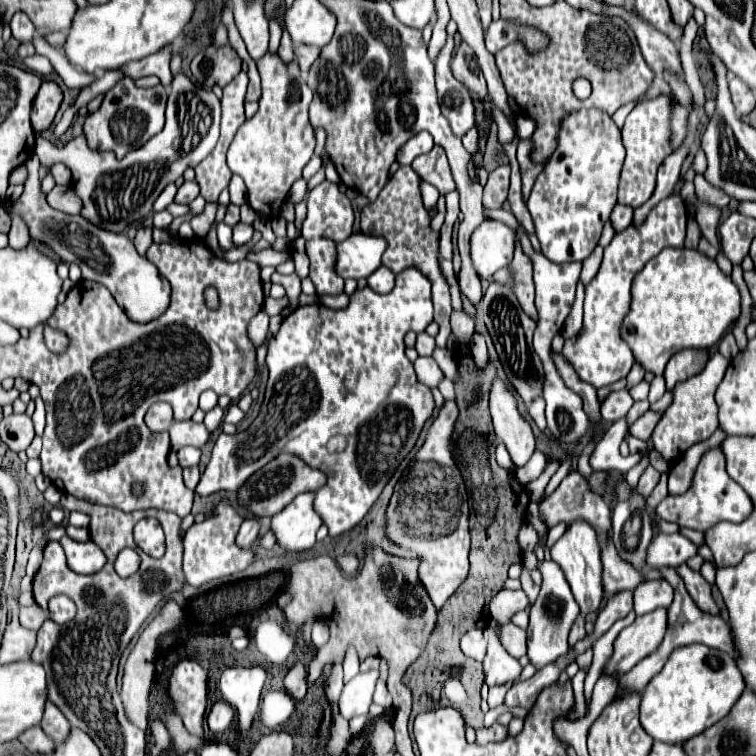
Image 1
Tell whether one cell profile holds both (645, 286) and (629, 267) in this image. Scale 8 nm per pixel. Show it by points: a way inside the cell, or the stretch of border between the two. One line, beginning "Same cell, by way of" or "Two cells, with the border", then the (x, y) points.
Two cells, with the border (623, 336), (623, 321), (627, 319), (628, 312), (631, 312), (632, 284), (635, 283), (635, 277), (664, 248), (683, 247)

